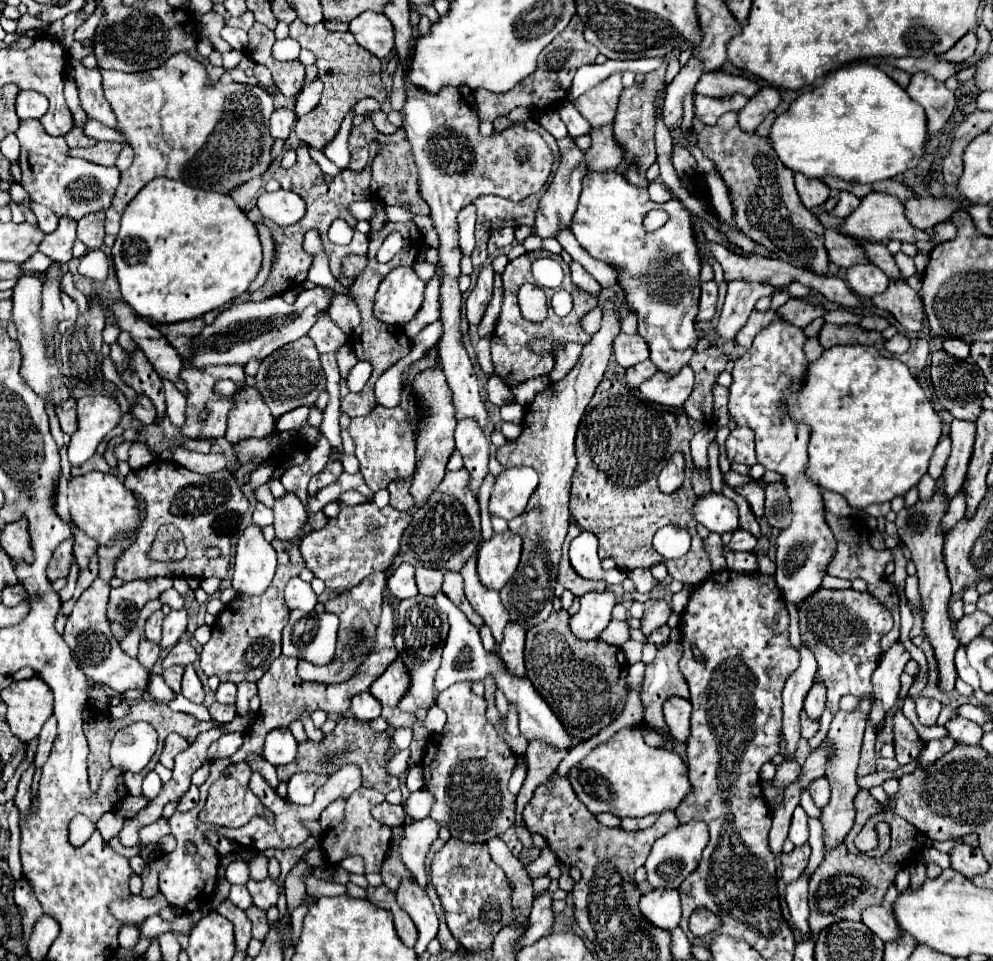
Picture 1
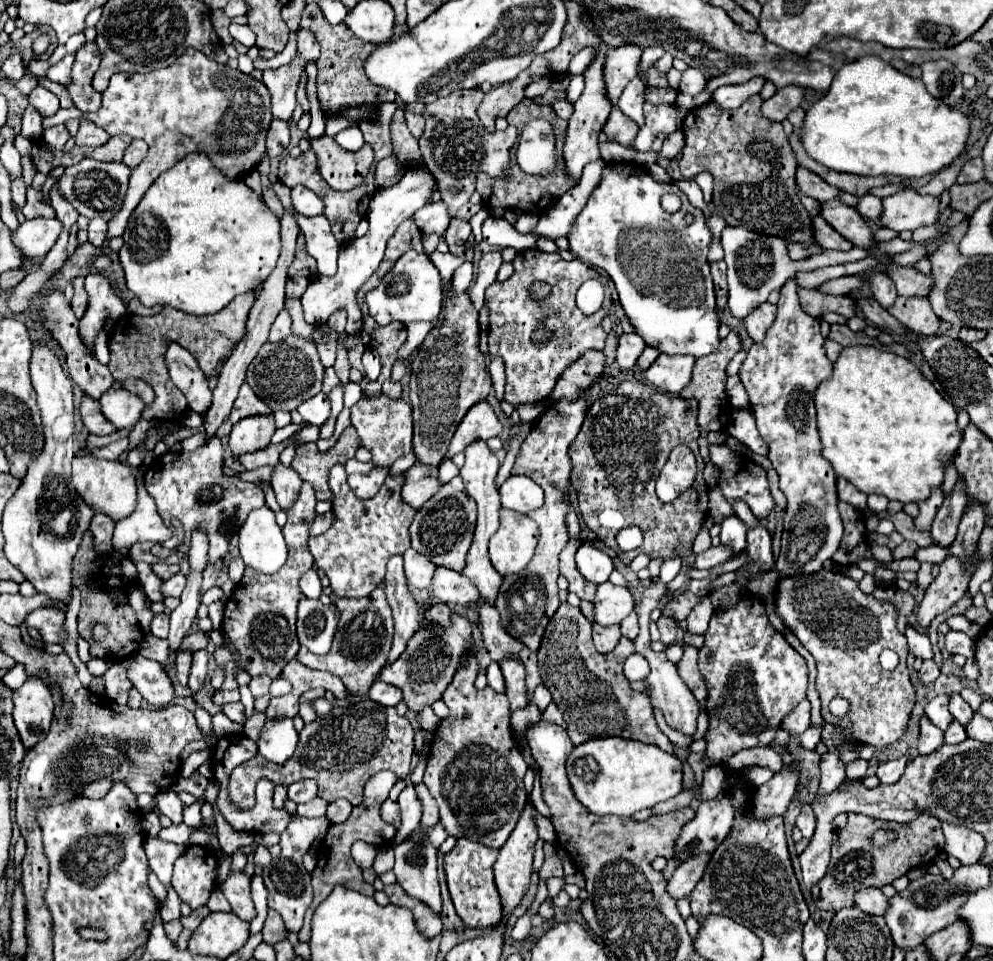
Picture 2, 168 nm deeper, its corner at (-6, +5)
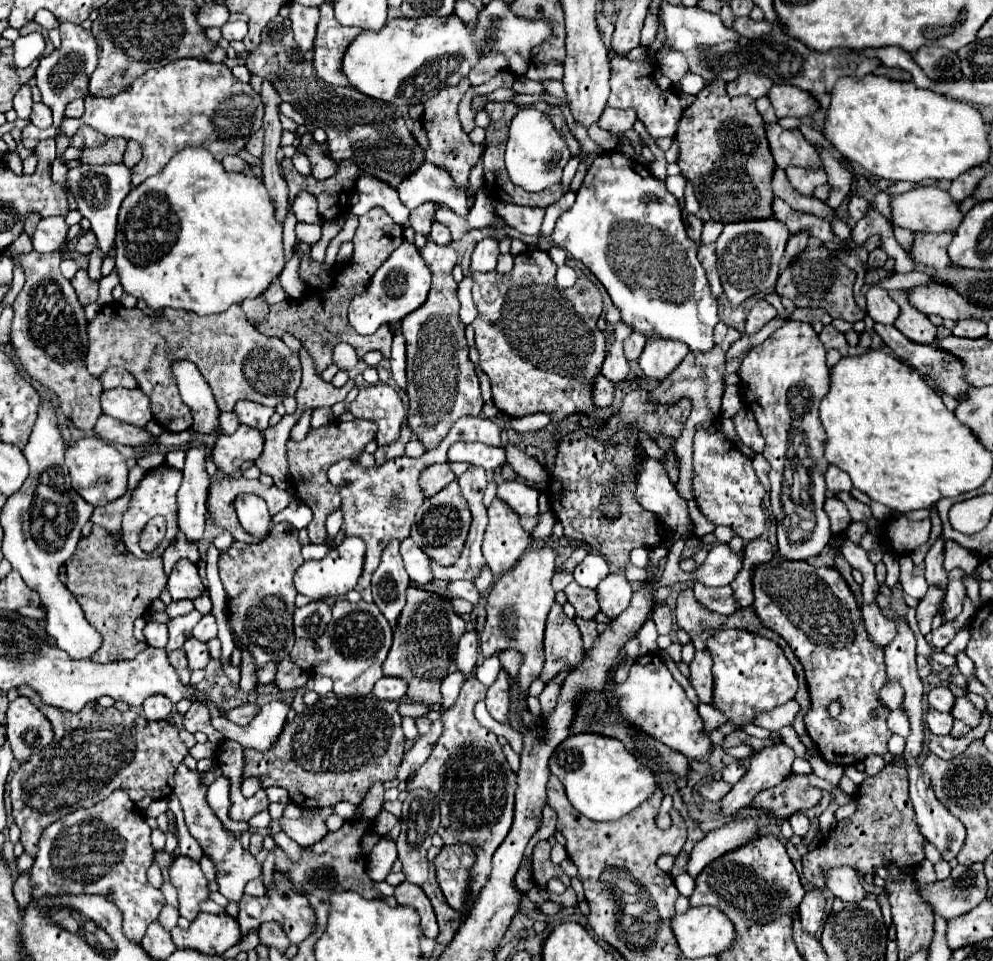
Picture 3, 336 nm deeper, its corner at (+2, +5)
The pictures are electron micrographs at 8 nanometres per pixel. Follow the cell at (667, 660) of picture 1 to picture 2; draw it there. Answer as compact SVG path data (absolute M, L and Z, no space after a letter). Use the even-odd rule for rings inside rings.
M685 646L685 654L683 654L683 660L677 664L677 670L679 670L679 676L683 678L683 682L695 694L695 698L705 702L707 684L705 684L705 678L701 676L701 672L699 672L697 658L699 658L699 650L693 648L693 646Z

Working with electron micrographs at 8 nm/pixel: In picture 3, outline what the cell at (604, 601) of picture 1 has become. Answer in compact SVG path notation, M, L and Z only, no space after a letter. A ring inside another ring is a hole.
M609 574L595 590L597 590L601 612L611 620L615 620L629 606L633 594L629 580L621 574Z

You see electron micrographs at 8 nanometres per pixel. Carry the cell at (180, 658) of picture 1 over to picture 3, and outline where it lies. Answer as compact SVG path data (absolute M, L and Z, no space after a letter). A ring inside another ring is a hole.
M203 616L199 620L199 624L193 628L193 638L199 642L209 642L213 638L217 638L217 624L215 624L215 616Z

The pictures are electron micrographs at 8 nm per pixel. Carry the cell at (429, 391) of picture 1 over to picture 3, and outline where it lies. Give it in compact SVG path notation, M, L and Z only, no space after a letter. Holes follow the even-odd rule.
M429 240L427 246L421 250L421 256L433 276L431 292L427 302L419 310L411 312L407 318L401 320L401 330L407 340L407 426L429 450L439 446L439 442L447 436L449 428L461 416L479 416L483 408L483 398L475 366L467 356L465 326L463 322L459 322L459 284L453 280L457 254L453 248L443 248Z

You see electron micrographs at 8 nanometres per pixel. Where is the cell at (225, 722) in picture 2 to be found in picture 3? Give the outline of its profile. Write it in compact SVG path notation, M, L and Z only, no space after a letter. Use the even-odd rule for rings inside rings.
M275 700L261 706L259 714L249 722L249 726L239 726L229 722L225 716L217 716L211 720L213 728L219 730L225 738L239 742L243 748L253 748L259 752L271 750L285 726L289 706Z

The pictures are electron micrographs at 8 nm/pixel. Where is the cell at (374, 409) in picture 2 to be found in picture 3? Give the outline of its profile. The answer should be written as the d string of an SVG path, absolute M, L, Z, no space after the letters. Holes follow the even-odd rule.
M387 384L363 386L359 396L347 408L355 418L371 420L379 426L377 446L387 446L399 438L399 430L405 422L405 408L399 394Z

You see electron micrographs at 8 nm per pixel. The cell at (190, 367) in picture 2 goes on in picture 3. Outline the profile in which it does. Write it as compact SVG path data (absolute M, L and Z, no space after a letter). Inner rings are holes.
M173 362L173 378L183 402L191 408L193 430L213 434L219 430L219 408L207 380L199 374L193 362Z

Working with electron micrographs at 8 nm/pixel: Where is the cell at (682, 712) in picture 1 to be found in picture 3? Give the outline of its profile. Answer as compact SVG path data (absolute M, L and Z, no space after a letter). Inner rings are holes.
M645 654L633 662L629 678L623 684L617 684L613 692L613 702L617 702L619 714L627 718L633 726L639 726L643 732L655 736L669 748L681 752L687 758L703 758L711 752L711 742L703 732L703 720L697 708L689 702L679 682L671 676L659 654Z

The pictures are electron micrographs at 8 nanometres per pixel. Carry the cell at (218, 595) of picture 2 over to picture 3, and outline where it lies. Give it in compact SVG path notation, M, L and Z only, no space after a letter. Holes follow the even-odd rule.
M185 558L179 560L169 576L167 590L173 600L183 600L183 598L195 600L197 596L201 596L205 586L197 574L197 564L193 564Z

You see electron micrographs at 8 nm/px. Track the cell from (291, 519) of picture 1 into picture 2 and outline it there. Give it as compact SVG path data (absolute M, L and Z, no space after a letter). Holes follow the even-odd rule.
M281 462L275 466L275 472L271 476L271 486L275 490L277 502L283 510L291 508L291 502L295 502L295 496L299 494L303 480L291 466L283 466Z

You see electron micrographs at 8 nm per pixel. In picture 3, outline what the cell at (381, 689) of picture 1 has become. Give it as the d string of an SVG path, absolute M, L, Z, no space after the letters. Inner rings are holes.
M409 588L407 604L399 616L399 624L393 634L393 646L387 660L383 662L383 674L403 678L407 682L407 700L421 702L425 706L441 704L441 682L451 672L457 672L455 650L463 634L465 622L451 610L449 600L419 588Z

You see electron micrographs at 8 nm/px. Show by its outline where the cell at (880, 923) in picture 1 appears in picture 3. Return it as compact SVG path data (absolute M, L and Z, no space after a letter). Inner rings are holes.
M849 866L831 868L829 876L827 876L827 888L833 892L835 898L841 898L843 902L865 900L865 888L859 882L855 870Z

